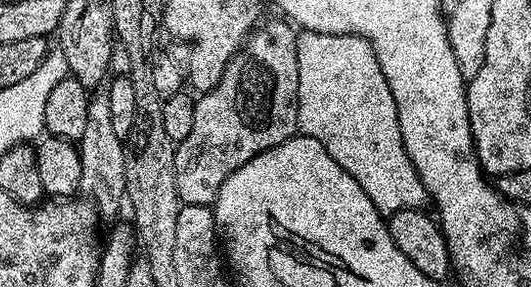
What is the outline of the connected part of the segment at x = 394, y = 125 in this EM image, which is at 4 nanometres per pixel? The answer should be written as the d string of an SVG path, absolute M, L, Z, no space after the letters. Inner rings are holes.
M302 30L296 42L296 62L298 132L316 138L360 182L360 190L372 198L378 212L422 208L428 200L426 187L404 150L396 102L370 43L359 36Z

